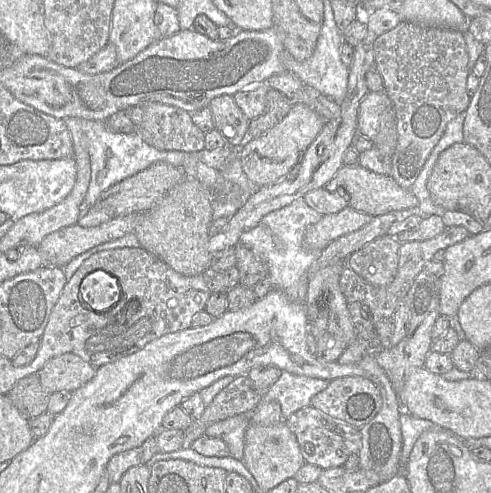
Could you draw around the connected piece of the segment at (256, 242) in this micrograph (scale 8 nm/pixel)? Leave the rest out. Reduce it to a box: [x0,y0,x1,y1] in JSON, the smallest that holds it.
[239,198,323,304]

